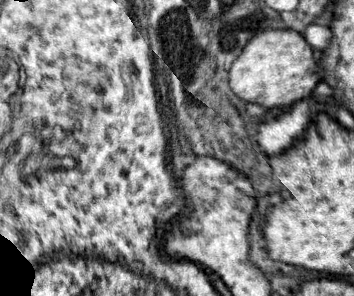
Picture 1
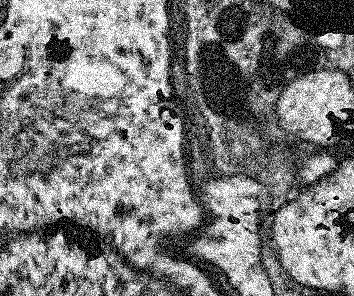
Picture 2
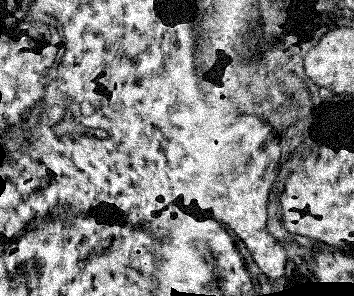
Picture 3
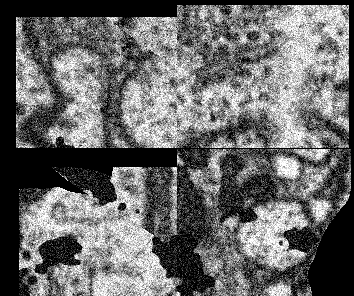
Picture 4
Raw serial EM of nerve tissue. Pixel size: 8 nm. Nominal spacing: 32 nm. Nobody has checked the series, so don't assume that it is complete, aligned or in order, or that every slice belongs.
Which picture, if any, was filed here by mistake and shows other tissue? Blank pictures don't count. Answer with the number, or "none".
none

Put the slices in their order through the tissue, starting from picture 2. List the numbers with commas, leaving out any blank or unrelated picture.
2, 4, 1, 3

